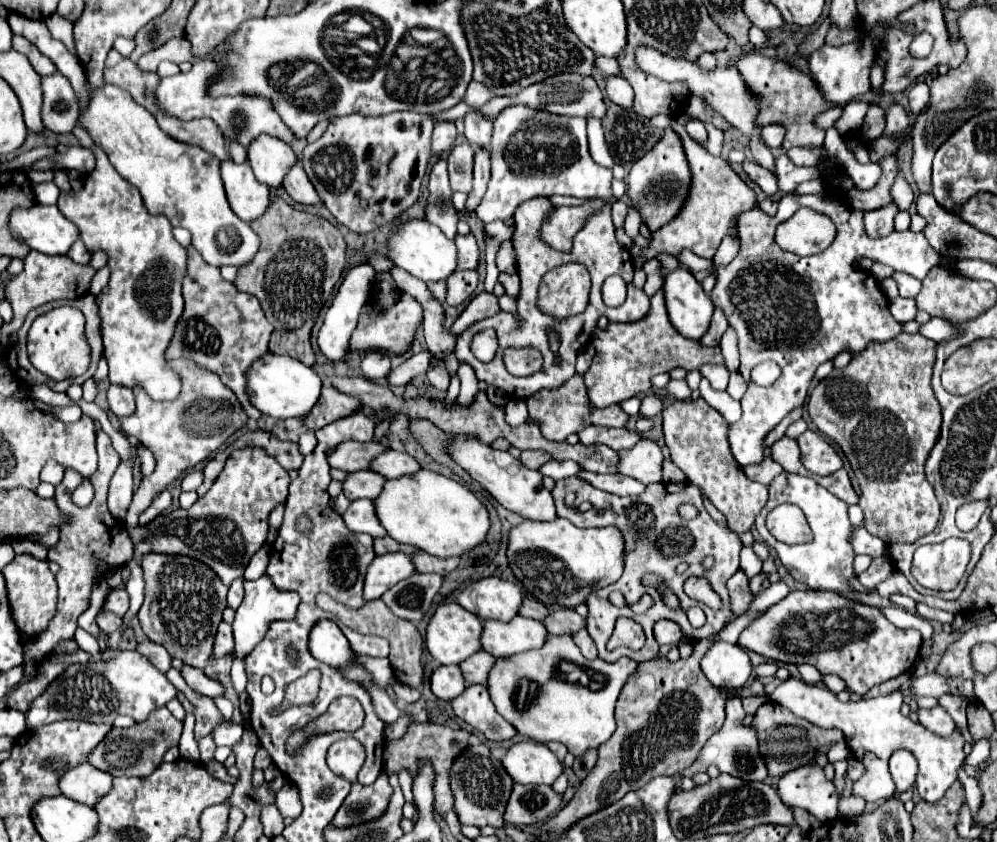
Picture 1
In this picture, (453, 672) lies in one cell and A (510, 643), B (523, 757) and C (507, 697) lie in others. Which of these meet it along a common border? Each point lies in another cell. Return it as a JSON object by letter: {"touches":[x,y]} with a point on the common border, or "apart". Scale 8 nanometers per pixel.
{"A":"apart","B":"apart","C":"apart"}

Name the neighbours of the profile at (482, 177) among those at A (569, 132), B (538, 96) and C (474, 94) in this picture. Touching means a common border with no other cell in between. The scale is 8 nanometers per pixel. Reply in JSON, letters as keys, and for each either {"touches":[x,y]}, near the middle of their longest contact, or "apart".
{"A":{"touches":[488,181]},"B":"apart","C":"apart"}

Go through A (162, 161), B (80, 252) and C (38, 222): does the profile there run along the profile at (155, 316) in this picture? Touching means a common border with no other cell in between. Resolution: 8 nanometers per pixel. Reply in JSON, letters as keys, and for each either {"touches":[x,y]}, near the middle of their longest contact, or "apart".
{"A":{"touches":[124,177]},"B":{"touches":[85,245]},"C":{"touches":[69,220]}}

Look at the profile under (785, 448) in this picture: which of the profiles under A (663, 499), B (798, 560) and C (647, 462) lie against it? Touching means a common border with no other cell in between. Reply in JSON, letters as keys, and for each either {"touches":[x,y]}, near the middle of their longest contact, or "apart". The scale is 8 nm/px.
{"A":"apart","B":{"touches":[797,473]},"C":"apart"}

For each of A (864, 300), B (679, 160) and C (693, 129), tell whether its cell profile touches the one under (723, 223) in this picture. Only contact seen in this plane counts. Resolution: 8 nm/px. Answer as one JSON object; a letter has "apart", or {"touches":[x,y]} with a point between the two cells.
{"A":{"touches":[740,216]},"B":{"touches":[690,178]},"C":{"touches":[692,137]}}

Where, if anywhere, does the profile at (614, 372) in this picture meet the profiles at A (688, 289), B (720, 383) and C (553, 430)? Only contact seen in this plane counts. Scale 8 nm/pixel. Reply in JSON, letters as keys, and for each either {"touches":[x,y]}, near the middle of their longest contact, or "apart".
{"A":{"touches":[671,322]},"B":{"touches":[712,363]},"C":{"touches":[589,400]}}

